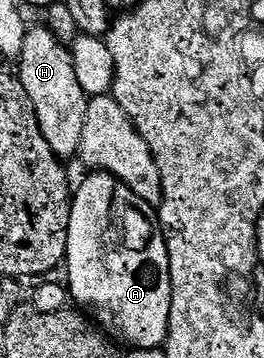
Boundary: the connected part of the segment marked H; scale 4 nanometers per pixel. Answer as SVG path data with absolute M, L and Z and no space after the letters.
M40 24L25 33L18 65L20 83L34 104L34 112L38 116L42 136L46 136L46 144L50 144L57 158L75 159L80 153L90 98L84 93L82 84L78 84L78 72L74 72L71 49L60 43L47 25Z

